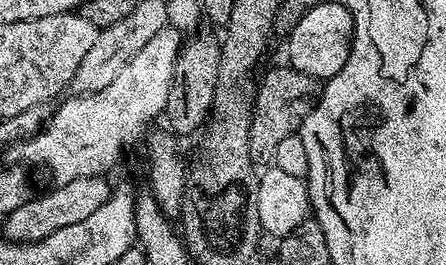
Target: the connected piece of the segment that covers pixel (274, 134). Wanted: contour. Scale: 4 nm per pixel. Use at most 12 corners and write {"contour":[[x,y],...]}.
{"contour":[[270,69],[254,92],[248,145],[275,161],[322,91],[315,76]]}

